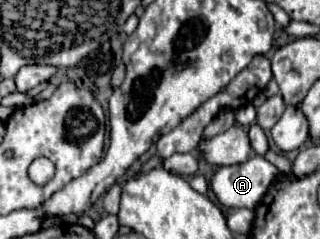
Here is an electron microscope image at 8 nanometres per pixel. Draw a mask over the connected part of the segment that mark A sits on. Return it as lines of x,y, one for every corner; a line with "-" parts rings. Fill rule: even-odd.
252,155
244,163
218,167
210,187
218,201
230,209
254,209
280,171
262,155

